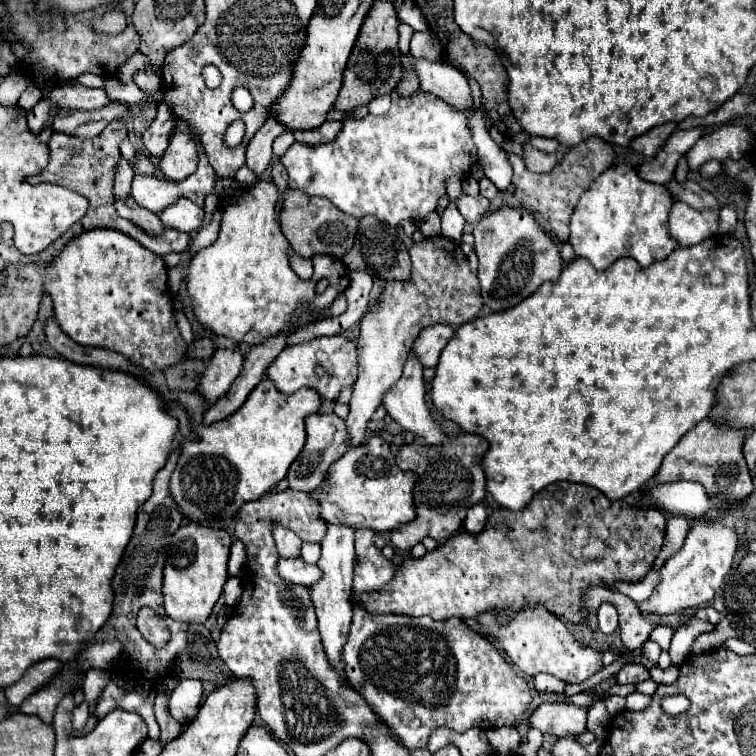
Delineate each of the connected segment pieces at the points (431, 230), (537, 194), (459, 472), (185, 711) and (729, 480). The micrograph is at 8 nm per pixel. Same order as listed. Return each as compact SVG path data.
M430 213L430 215L420 223L420 231L422 231L422 235L424 235L426 239L440 235L440 217L438 217L438 213Z
M596 137L570 149L564 155L564 159L556 165L556 169L552 173L546 173L546 175L538 175L538 173L528 171L522 157L518 157L518 155L514 155L514 153L506 153L506 155L508 155L508 161L514 169L512 183L516 187L514 189L516 201L520 203L522 209L534 213L536 219L542 219L546 229L560 243L566 243L570 237L568 223L570 223L570 215L572 215L572 209L576 207L578 197L584 193L584 189L588 189L588 185L598 177L598 173L602 173L604 169L608 169L608 165L612 165L612 159L614 159L612 147Z
M462 433L452 437L444 445L424 445L422 441L412 441L410 445L402 445L396 463L404 471L412 471L416 479L414 501L416 501L416 521L402 525L400 529L390 533L390 543L396 549L412 549L424 537L432 537L436 541L450 539L456 531L460 531L466 511L484 501L486 497L486 473L482 459L488 451L488 441L480 435Z
M180 679L168 701L170 715L180 723L184 721L190 723L200 709L200 701L202 701L202 683L196 679Z
M704 419L682 437L682 441L668 453L668 457L664 457L660 471L648 485L656 481L678 481L678 479L700 481L708 489L708 495L712 497L712 501L716 501L716 507L726 509L734 501L744 499L754 491L750 473L742 455L744 439L746 439L744 429L734 429L734 427L718 425L710 419Z

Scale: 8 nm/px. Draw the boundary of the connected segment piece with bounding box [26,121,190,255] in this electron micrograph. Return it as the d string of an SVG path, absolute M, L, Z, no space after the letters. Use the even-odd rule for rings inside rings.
M112 121L102 133L100 137L92 139L92 141L76 141L76 137L68 137L64 133L52 133L50 141L48 141L48 147L50 147L50 161L48 161L48 167L46 171L38 173L38 175L32 175L28 177L26 181L28 183L42 183L42 181L48 181L48 183L58 183L66 189L72 189L80 195L84 195L86 199L90 199L90 209L88 213L68 229L68 233L64 235L64 243L68 243L72 237L84 233L84 231L90 231L90 229L96 229L96 227L110 227L110 229L118 229L118 231L124 231L128 233L130 237L134 237L136 241L140 241L144 247L148 247L150 251L154 251L156 255L168 255L168 253L182 253L188 243L190 243L190 235L188 233L182 233L182 231L174 231L174 229L166 229L164 237L148 237L144 231L136 229L130 221L124 221L122 217L114 215L116 213L116 207L114 207L114 197L112 197L112 187L114 187L114 175L116 175L116 167L122 159L122 153L120 153L120 141L128 139L128 131L124 127L122 121Z

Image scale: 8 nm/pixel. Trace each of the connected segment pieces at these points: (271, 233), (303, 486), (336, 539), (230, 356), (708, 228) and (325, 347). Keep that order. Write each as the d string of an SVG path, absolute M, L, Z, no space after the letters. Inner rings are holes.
M256 181L252 187L238 187L230 195L226 195L220 203L222 209L222 223L220 223L220 235L218 239L210 245L200 249L194 259L190 261L190 269L186 275L186 289L190 295L192 309L198 317L198 321L212 329L216 335L228 337L236 343L246 343L246 345L258 345L270 335L280 333L288 321L290 315L296 311L300 301L310 301L314 311L322 311L324 307L330 307L336 295L340 295L348 285L348 269L340 259L328 257L328 255L314 255L314 275L308 281L302 281L288 265L288 241L280 231L280 225L276 223L274 207L278 203L278 187L272 185L272 181ZM326 277L328 287L322 295L316 295L316 283Z
M316 413L316 415L310 415L306 419L306 445L302 449L302 453L296 457L296 461L290 465L290 471L288 471L288 487L294 489L294 491L312 491L316 487L322 485L330 465L334 461L338 461L344 453L346 453L346 439L348 439L348 431L346 431L346 425L344 421L330 413L330 415L324 415L324 413Z
M328 525L326 535L320 543L322 547L322 557L318 561L318 567L322 571L322 577L318 583L314 583L310 587L310 595L312 595L312 603L316 607L316 615L318 615L318 629L322 635L322 645L326 651L328 661L332 663L334 669L342 671L342 661L340 661L340 649L344 647L346 635L348 635L348 625L352 621L352 601L350 601L350 593L352 593L352 577L354 577L354 559L356 559L356 551L354 551L354 529L348 525Z
M238 347L218 349L216 355L212 355L206 373L198 383L198 391L204 395L204 401L212 403L224 397L232 381L240 375L242 365L244 365L244 355L240 353Z
M674 201L668 217L668 231L680 247L698 245L704 239L716 235L718 213L712 213L712 209L700 213L682 201Z
M332 335L288 345L268 367L266 375L282 393L292 393L300 387L312 387L322 397L336 401L338 393L346 387L352 387L358 377L358 343L346 339L344 335Z

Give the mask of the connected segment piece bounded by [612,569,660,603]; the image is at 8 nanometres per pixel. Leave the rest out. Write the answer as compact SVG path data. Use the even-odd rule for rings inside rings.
M652 569L652 571L648 573L648 577L644 577L644 581L614 585L612 589L614 589L614 591L620 591L620 593L624 593L624 595L628 595L628 597L634 599L636 603L644 603L644 601L648 601L648 597L652 595L656 583L660 583L660 571L658 571L658 569Z

